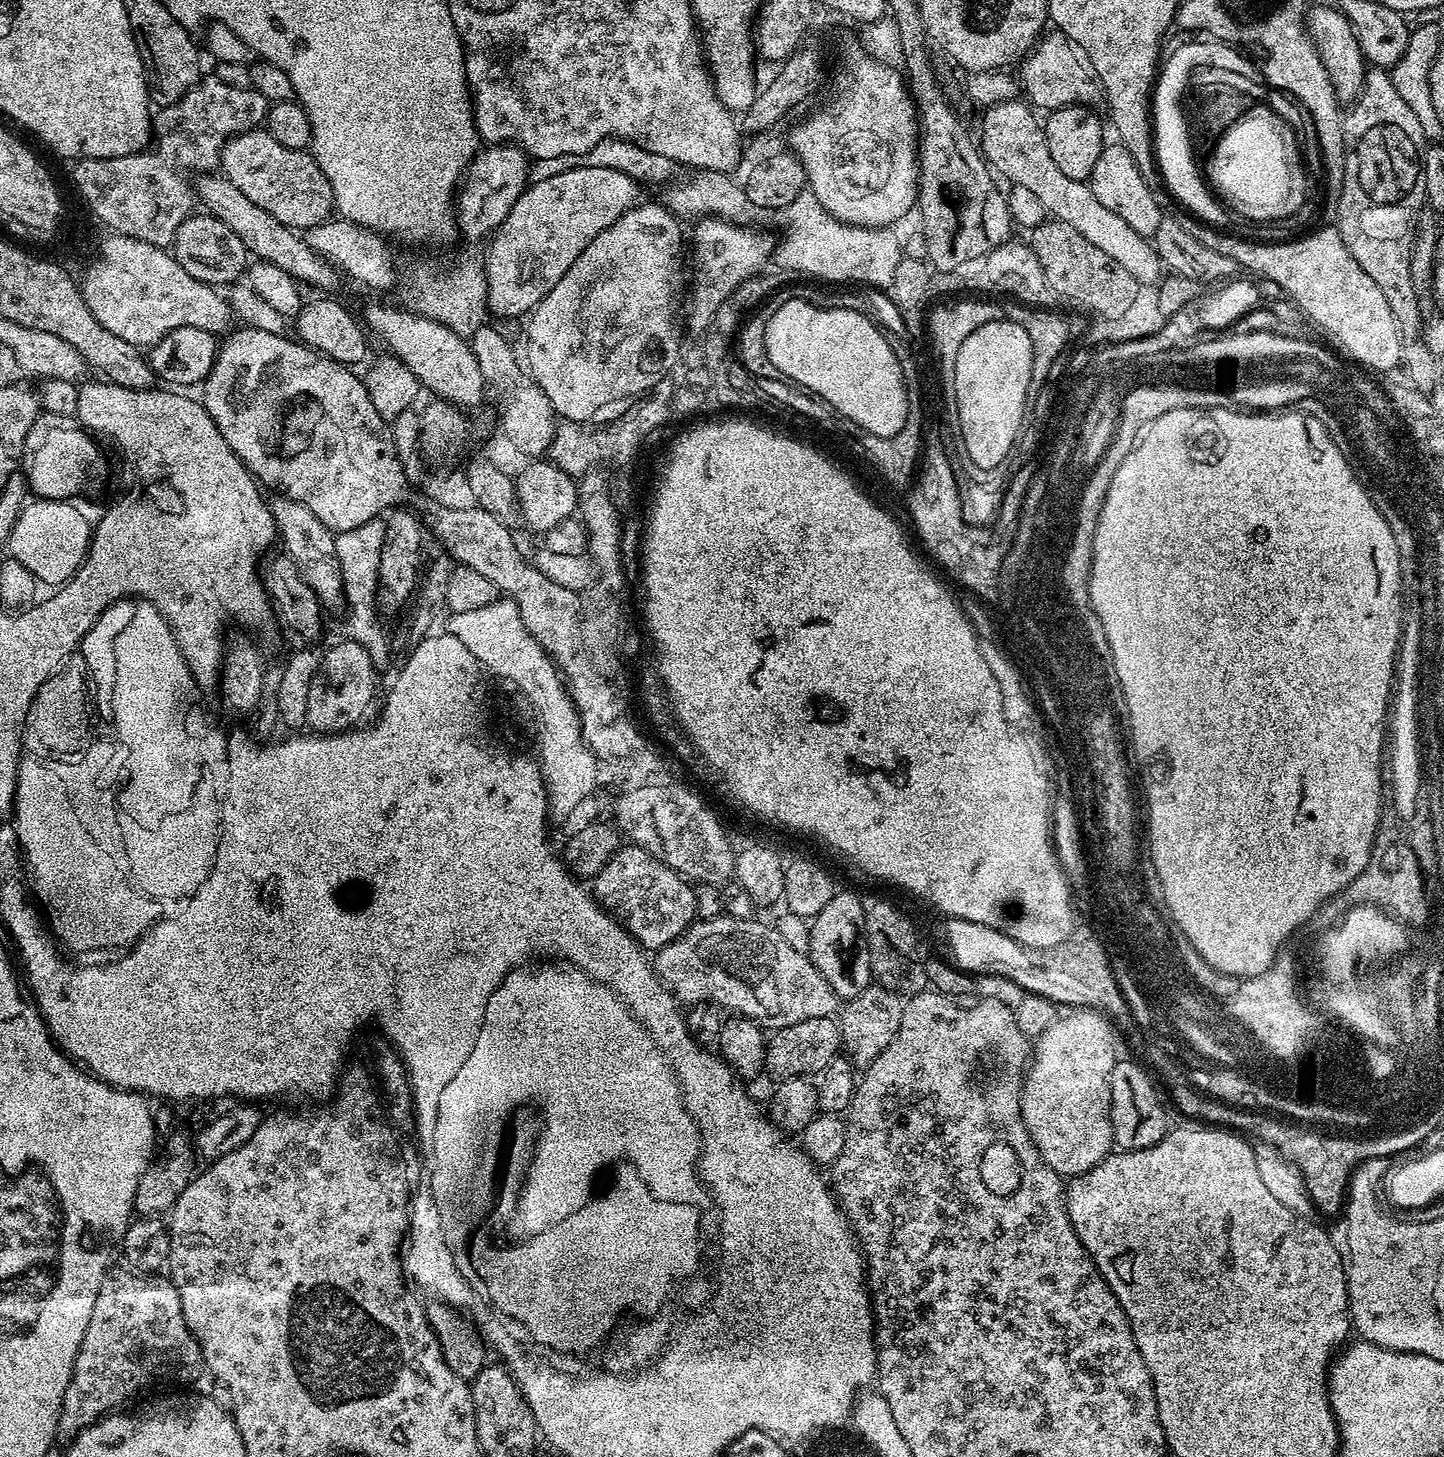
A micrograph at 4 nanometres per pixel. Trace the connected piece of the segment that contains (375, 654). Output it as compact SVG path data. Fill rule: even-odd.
M378 520L364 523L352 531L339 533L335 537L335 546L343 572L344 591L347 600L348 632L351 639L365 646L374 662L378 672L384 672L390 664L390 652L392 650L390 640L386 633L380 628L376 620L378 572L381 556L381 548L384 544L385 525Z

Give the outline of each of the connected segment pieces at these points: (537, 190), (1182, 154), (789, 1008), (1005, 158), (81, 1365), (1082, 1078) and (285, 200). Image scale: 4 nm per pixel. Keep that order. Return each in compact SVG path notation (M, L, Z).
M583 164L573 166L568 171L556 174L556 176L552 176L547 180L531 183L528 188L525 189L523 195L520 196L518 202L516 202L514 207L511 208L510 214L497 229L497 232L493 235L492 239L494 240L488 250L486 262L484 261L483 270L487 278L488 302L491 313L493 315L496 313L500 316L522 315L521 317L523 317L532 311L532 309L544 299L546 294L548 294L550 290L552 290L554 286L561 281L562 276L566 274L566 270L568 270L577 258L581 256L582 250L584 250L602 230L608 229L617 220L617 218L622 215L622 213L626 213L629 209L638 205L642 198L642 196L640 196L640 190L642 190L642 188L638 182L628 177L628 175L618 172L618 170L588 167Z
M1207 42L1208 44L1184 44L1172 52L1172 57L1163 61L1159 69L1152 93L1152 126L1154 129L1154 151L1156 167L1160 170L1163 187L1172 191L1172 196L1188 212L1193 212L1197 221L1212 226L1212 196L1208 196L1208 179L1202 165L1206 164L1204 148L1204 132L1202 124L1192 128L1192 116L1180 118L1178 112L1178 94L1184 86L1186 74L1198 74L1200 78L1212 68L1244 68L1240 57L1232 60L1237 52L1235 47L1223 42Z
M721 914L712 920L697 919L677 940L670 942L664 948L661 948L659 952L655 953L654 971L660 977L664 987L676 997L681 1005L693 1006L698 1003L712 1003L725 1013L745 1016L755 1020L765 1030L794 1026L794 1022L806 1022L806 1018L835 1017L838 1012L838 997L834 994L834 990L830 988L830 982L826 982L826 978L822 978L822 974L818 974L818 970L805 953L793 950L782 938L782 934L778 934L778 930L771 923L763 924L759 918L739 920L733 916Z
M1017 98L1001 104L989 104L983 109L984 117L980 120L980 138L978 147L984 159L1001 177L1008 179L1009 185L1021 184L1026 190L1042 201L1049 217L1066 222L1066 226L1074 226L1086 242L1098 246L1118 266L1130 270L1136 283L1141 286L1159 285L1162 279L1162 265L1153 241L1140 236L1114 210L1106 210L1102 202L1098 202L1091 183L1082 180L1071 180L1058 170L1054 158L1050 158L1050 146L1044 137L1044 126L1039 116L1023 99Z
M127 1267L109 1271L98 1290L94 1311L90 1313L90 1326L82 1334L82 1346L78 1346L76 1361L72 1364L72 1377L66 1386L64 1401L60 1407L59 1431L75 1437L76 1433L109 1415L119 1404L143 1394L147 1388L168 1388L171 1384L188 1384L205 1371L202 1350L186 1326L182 1314L182 1302L171 1279L164 1274L141 1274Z
M1072 1010L1069 1012L1069 1016L1061 1015L1059 1018L1053 1020L1048 1025L1048 1029L1035 1041L1034 1051L1031 1053L1030 1063L1027 1065L1026 1075L1023 1077L1020 1089L1020 1113L1024 1119L1026 1130L1030 1134L1030 1138L1034 1142L1034 1146L1038 1150L1040 1157L1062 1178L1084 1176L1091 1168L1098 1166L1098 1162L1105 1160L1113 1151L1114 1141L1112 1139L1112 1119L1110 1118L1112 1103L1110 1102L1110 1082L1108 1079L1114 1070L1114 1062L1118 1057L1114 1052L1114 1046L1117 1044L1115 1030L1108 1016L1096 1010Z
M266 130L239 132L233 136L222 150L220 165L222 175L238 186L254 206L262 206L266 214L274 214L286 226L309 230L333 215L332 187L311 151L290 150L290 146L282 146Z

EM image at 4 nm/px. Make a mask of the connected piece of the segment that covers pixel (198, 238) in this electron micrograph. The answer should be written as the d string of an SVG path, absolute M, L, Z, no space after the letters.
M211 214L200 215L188 216L186 222L182 222L182 226L178 228L174 241L174 257L183 270L202 283L213 286L237 283L250 264L248 247L242 242L242 238L238 238L238 234L234 234L234 230L230 230L230 226L226 226L226 222Z

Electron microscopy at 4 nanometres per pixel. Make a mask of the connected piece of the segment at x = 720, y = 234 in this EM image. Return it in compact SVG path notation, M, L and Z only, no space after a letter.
M704 218L690 232L690 260L696 263L696 281L692 284L692 304L705 318L711 318L723 303L734 294L740 283L759 276L769 266L772 240L752 226L741 226L717 218Z

